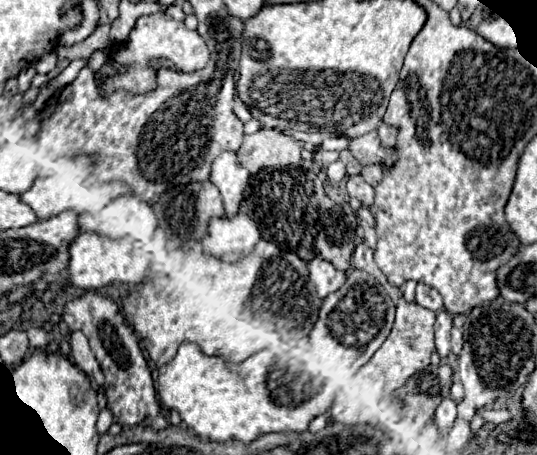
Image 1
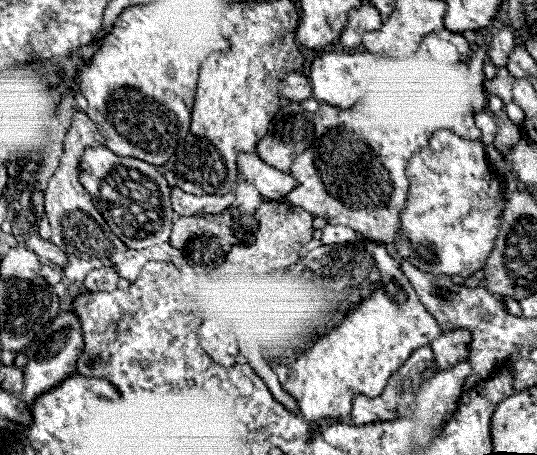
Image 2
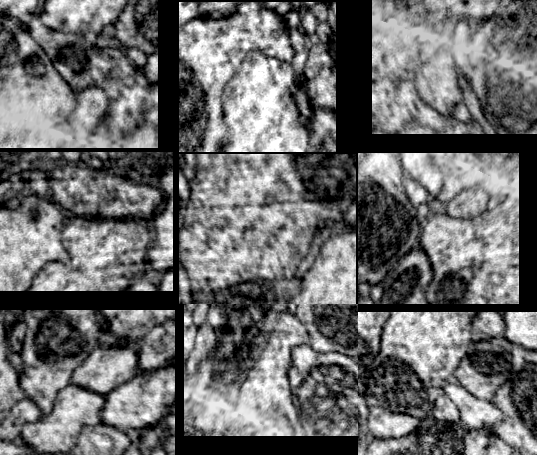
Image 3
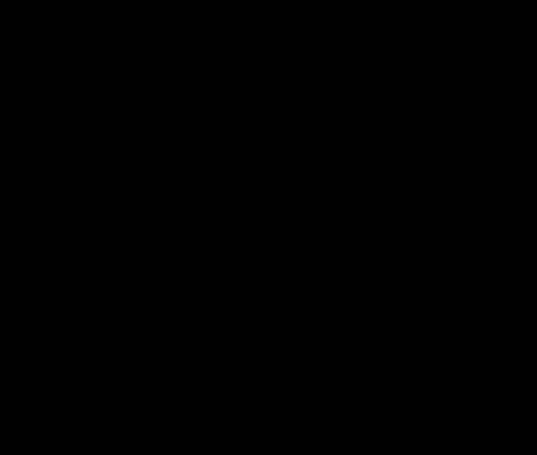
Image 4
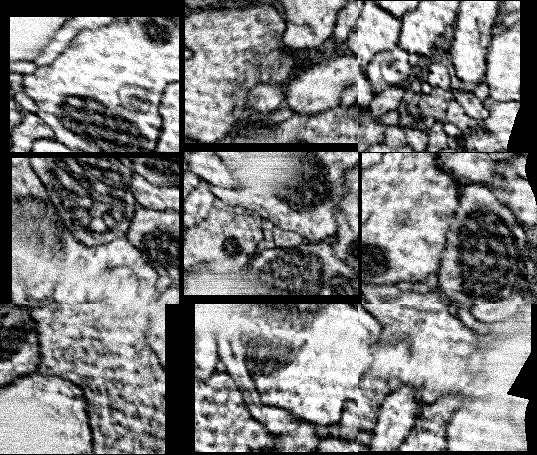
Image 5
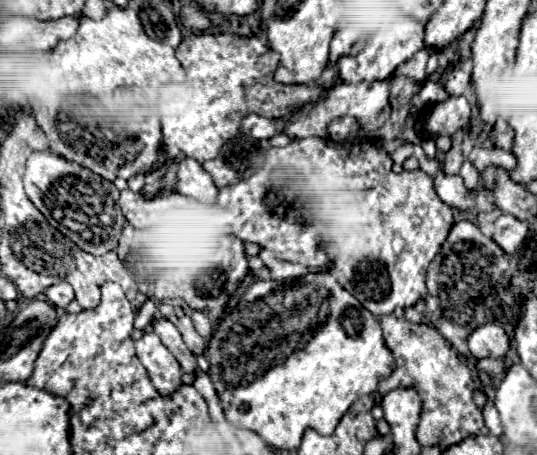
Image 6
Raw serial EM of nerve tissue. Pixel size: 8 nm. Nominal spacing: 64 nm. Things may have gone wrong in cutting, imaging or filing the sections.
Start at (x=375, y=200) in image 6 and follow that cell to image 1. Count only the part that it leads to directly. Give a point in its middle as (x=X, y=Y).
(x=160, y=35)

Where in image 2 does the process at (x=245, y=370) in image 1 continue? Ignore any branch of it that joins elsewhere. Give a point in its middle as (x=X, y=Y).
(x=141, y=93)

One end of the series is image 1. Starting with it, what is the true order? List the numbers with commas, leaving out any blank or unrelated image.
1, 3, 2, 5, 6

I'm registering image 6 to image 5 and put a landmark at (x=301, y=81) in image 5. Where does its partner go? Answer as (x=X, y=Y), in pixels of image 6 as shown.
(x=291, y=114)

